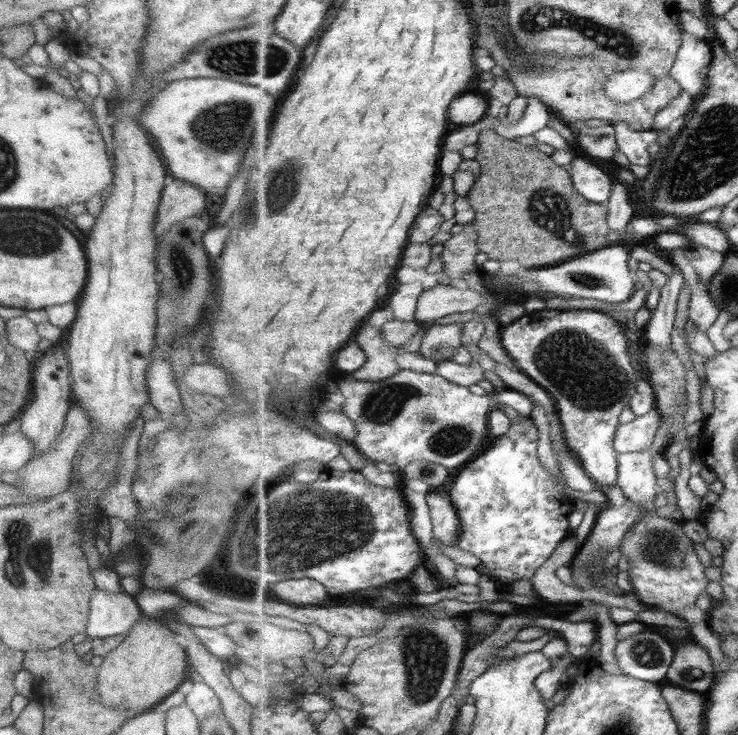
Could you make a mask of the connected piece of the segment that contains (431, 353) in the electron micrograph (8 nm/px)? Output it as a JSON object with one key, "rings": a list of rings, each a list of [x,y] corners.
{"rings":[[[464,323],[433,326],[422,338],[420,352],[436,363],[450,359],[463,345],[463,330]]]}

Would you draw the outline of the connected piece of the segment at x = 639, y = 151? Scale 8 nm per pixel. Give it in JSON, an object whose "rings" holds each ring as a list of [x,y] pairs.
{"rings":[[[617,122],[613,126],[616,130],[619,150],[625,154],[629,162],[639,166],[649,166],[651,164],[649,146],[655,144],[659,138],[656,130],[641,132],[629,126],[629,122]]]}

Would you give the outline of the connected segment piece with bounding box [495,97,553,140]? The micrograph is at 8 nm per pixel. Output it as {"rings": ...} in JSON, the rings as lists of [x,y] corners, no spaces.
{"rings":[[[530,97],[529,106],[521,121],[517,123],[502,122],[499,126],[495,126],[495,130],[499,136],[515,140],[515,138],[531,136],[537,130],[547,127],[547,122],[550,122],[552,117],[552,111],[547,104],[543,104],[540,98]]]}

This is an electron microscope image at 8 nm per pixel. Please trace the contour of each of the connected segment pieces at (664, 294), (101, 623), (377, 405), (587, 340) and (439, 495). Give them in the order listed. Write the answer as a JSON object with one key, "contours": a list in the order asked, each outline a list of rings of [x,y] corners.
{"contours":[[[[674,263],[672,266],[675,271],[661,289],[658,305],[644,332],[647,342],[654,344],[659,350],[668,350],[671,346],[671,332],[675,330],[673,324],[677,316],[677,300],[686,283],[681,269],[674,266]]],[[[94,589],[90,594],[86,622],[86,636],[107,638],[123,634],[136,623],[142,614],[134,597],[125,592],[117,594]]],[[[400,370],[395,376],[378,381],[360,381],[342,374],[334,381],[345,396],[342,412],[355,423],[357,436],[354,438],[353,446],[362,455],[366,455],[368,461],[386,462],[394,471],[400,473],[411,463],[419,460],[443,465],[450,470],[470,464],[484,452],[492,440],[489,438],[489,413],[494,408],[498,409],[501,404],[505,404],[518,411],[521,417],[530,417],[535,408],[533,399],[522,392],[513,389],[488,389],[485,395],[475,395],[468,387],[455,384],[439,373]]],[[[542,309],[526,313],[513,323],[502,327],[499,338],[508,356],[527,376],[540,384],[555,400],[562,422],[564,439],[569,450],[577,456],[599,489],[617,484],[616,432],[621,412],[630,406],[636,395],[641,376],[629,358],[626,332],[611,315],[591,309]]],[[[443,489],[430,490],[428,492],[428,505],[432,514],[435,540],[438,540],[443,546],[456,546],[462,525],[449,493],[444,492]]]]}

